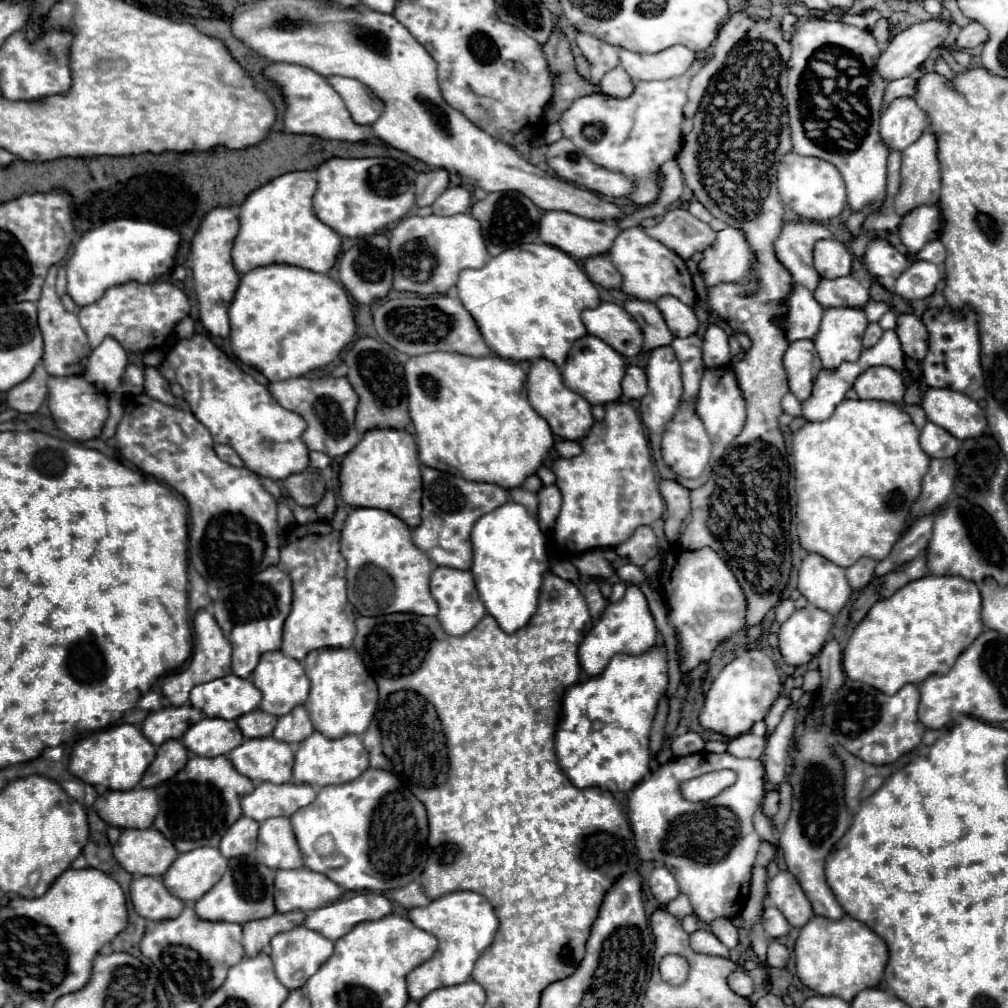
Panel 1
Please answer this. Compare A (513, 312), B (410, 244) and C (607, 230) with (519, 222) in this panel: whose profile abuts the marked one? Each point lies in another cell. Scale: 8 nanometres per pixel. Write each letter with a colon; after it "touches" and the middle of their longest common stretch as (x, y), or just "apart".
A: touches (527, 243)
B: touches (476, 220)
C: touches (539, 227)

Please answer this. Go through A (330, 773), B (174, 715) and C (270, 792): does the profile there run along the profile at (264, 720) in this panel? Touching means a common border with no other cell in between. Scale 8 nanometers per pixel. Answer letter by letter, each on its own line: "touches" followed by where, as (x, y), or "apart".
A: apart
B: apart
C: apart

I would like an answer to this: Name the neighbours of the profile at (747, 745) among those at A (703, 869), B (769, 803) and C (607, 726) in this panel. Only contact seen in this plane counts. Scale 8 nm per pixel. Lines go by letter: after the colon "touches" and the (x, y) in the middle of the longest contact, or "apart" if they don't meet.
A: touches (741, 758)
B: apart
C: apart

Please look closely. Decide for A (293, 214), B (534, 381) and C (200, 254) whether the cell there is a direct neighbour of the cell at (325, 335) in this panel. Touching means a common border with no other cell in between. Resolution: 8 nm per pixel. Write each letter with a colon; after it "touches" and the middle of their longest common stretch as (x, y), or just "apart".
A: touches (286, 264)
B: apart
C: touches (230, 305)

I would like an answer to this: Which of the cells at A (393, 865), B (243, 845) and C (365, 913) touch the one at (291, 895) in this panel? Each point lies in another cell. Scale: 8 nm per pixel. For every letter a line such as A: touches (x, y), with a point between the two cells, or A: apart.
A: touches (326, 876)
B: apart
C: touches (326, 905)

